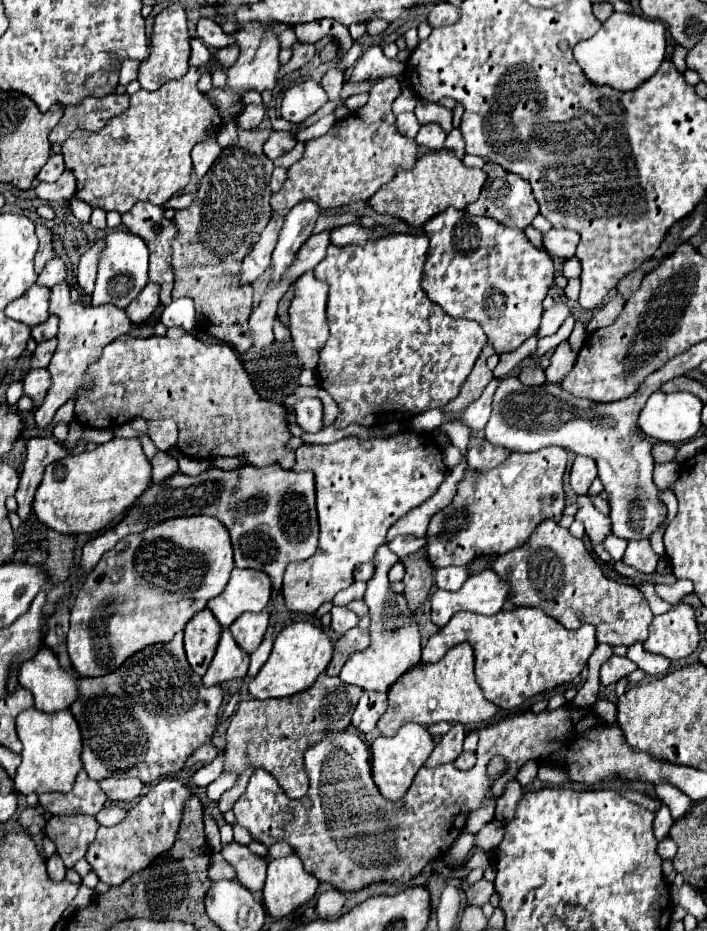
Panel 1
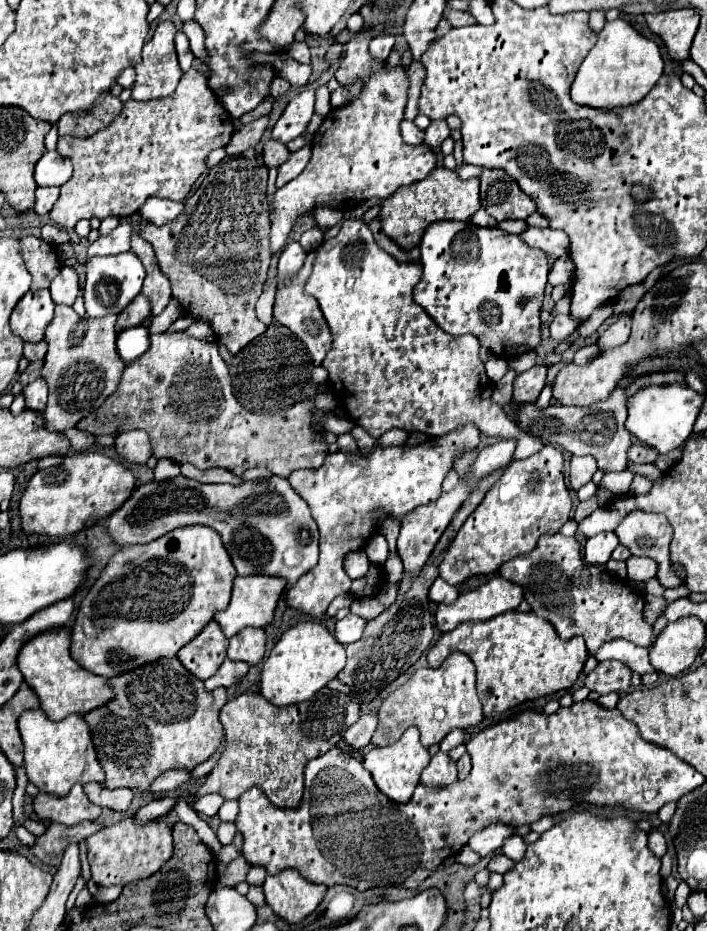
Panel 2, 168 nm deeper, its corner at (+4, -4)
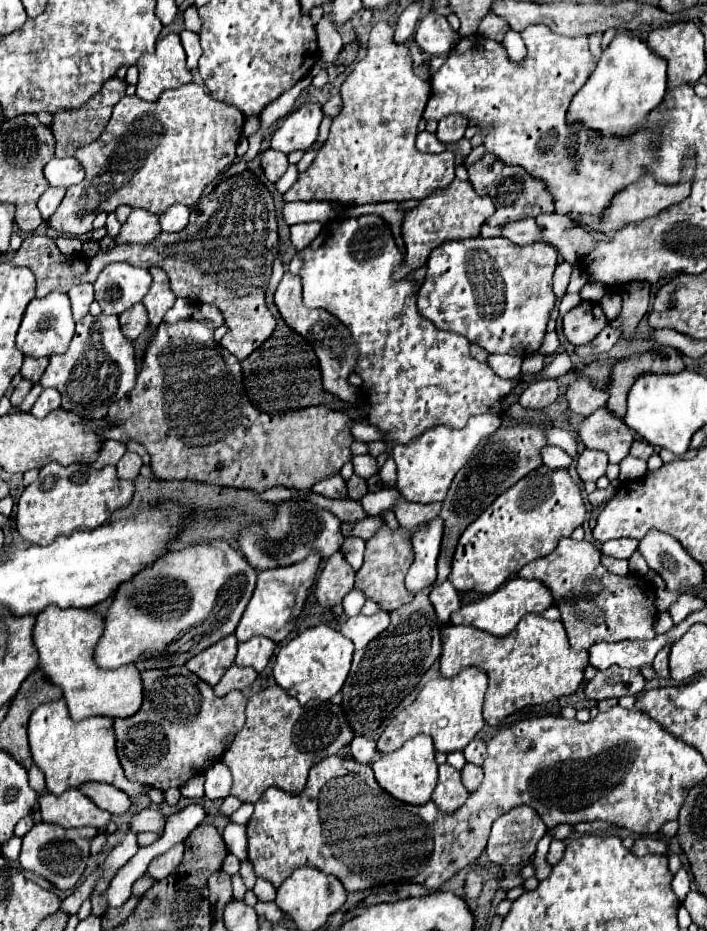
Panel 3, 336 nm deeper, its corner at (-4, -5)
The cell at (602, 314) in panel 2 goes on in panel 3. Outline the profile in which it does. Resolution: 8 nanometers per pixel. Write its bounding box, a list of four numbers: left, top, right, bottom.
[599,293,623,323]

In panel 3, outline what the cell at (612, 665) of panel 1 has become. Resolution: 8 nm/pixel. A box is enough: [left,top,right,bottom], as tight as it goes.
[585,667,645,701]

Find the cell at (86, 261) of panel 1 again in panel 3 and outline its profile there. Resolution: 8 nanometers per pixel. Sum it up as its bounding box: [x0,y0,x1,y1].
[115,209,159,245]

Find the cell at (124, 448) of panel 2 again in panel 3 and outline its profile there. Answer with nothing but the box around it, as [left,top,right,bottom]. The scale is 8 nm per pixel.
[117,451,143,479]

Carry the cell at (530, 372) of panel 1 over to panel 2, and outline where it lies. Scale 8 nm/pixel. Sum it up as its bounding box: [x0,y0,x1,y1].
[513,366,547,404]

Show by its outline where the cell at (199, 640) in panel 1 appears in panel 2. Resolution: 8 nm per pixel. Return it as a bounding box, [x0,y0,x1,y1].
[177,622,229,680]

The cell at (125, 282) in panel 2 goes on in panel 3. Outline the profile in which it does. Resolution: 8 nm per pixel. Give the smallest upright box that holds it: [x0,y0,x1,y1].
[93,261,151,313]

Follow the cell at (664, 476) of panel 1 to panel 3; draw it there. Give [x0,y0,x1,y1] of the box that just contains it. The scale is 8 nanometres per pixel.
[619,455,647,481]

